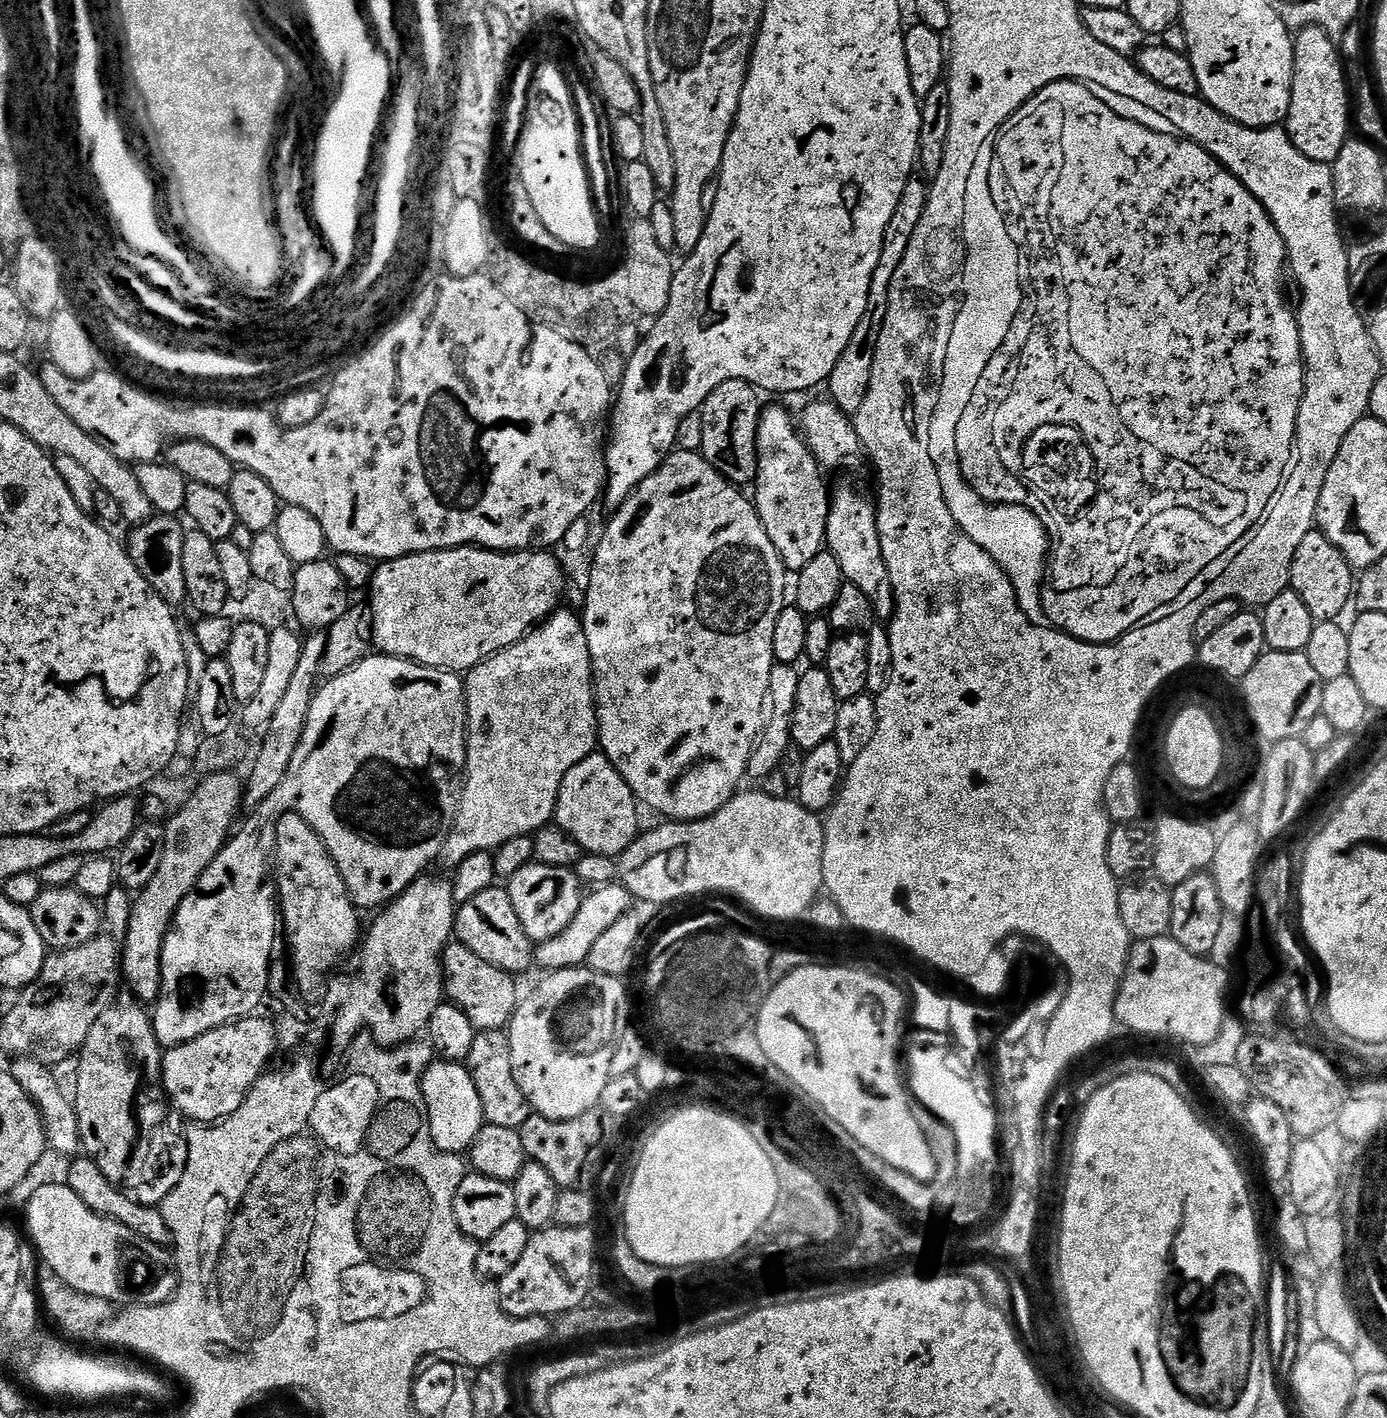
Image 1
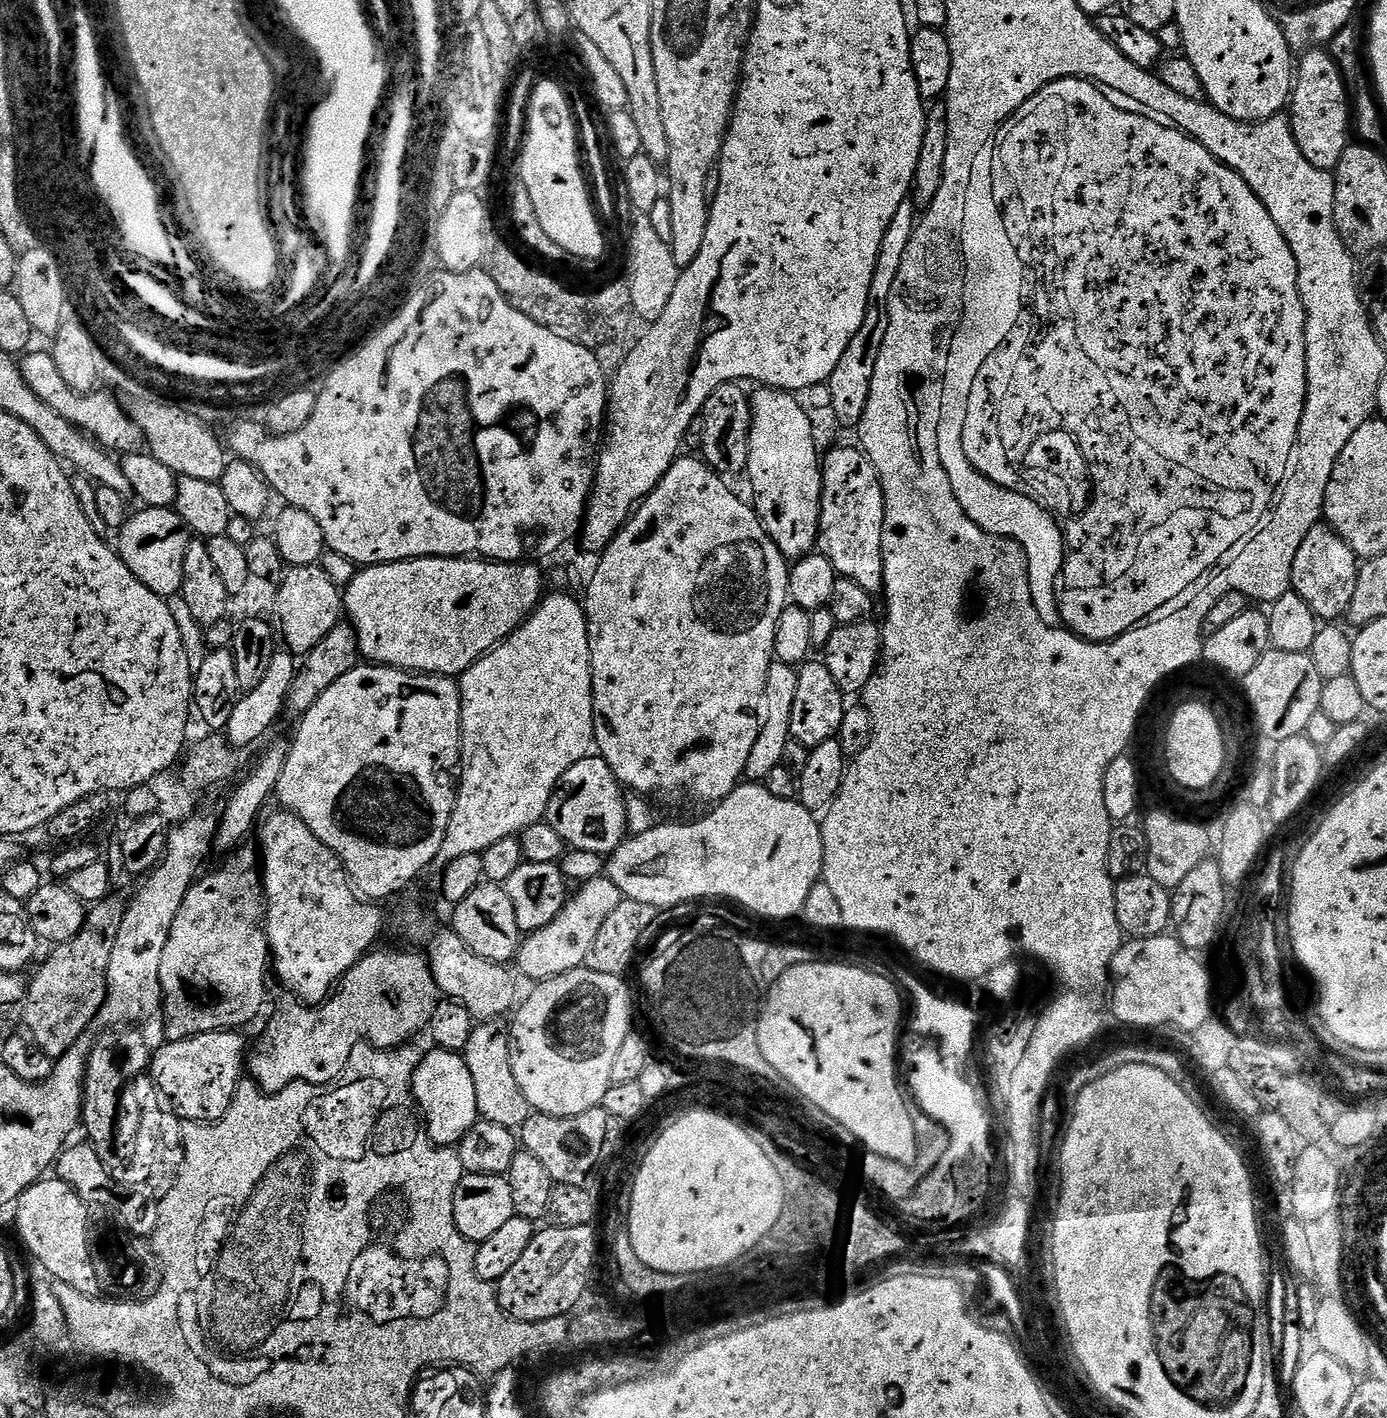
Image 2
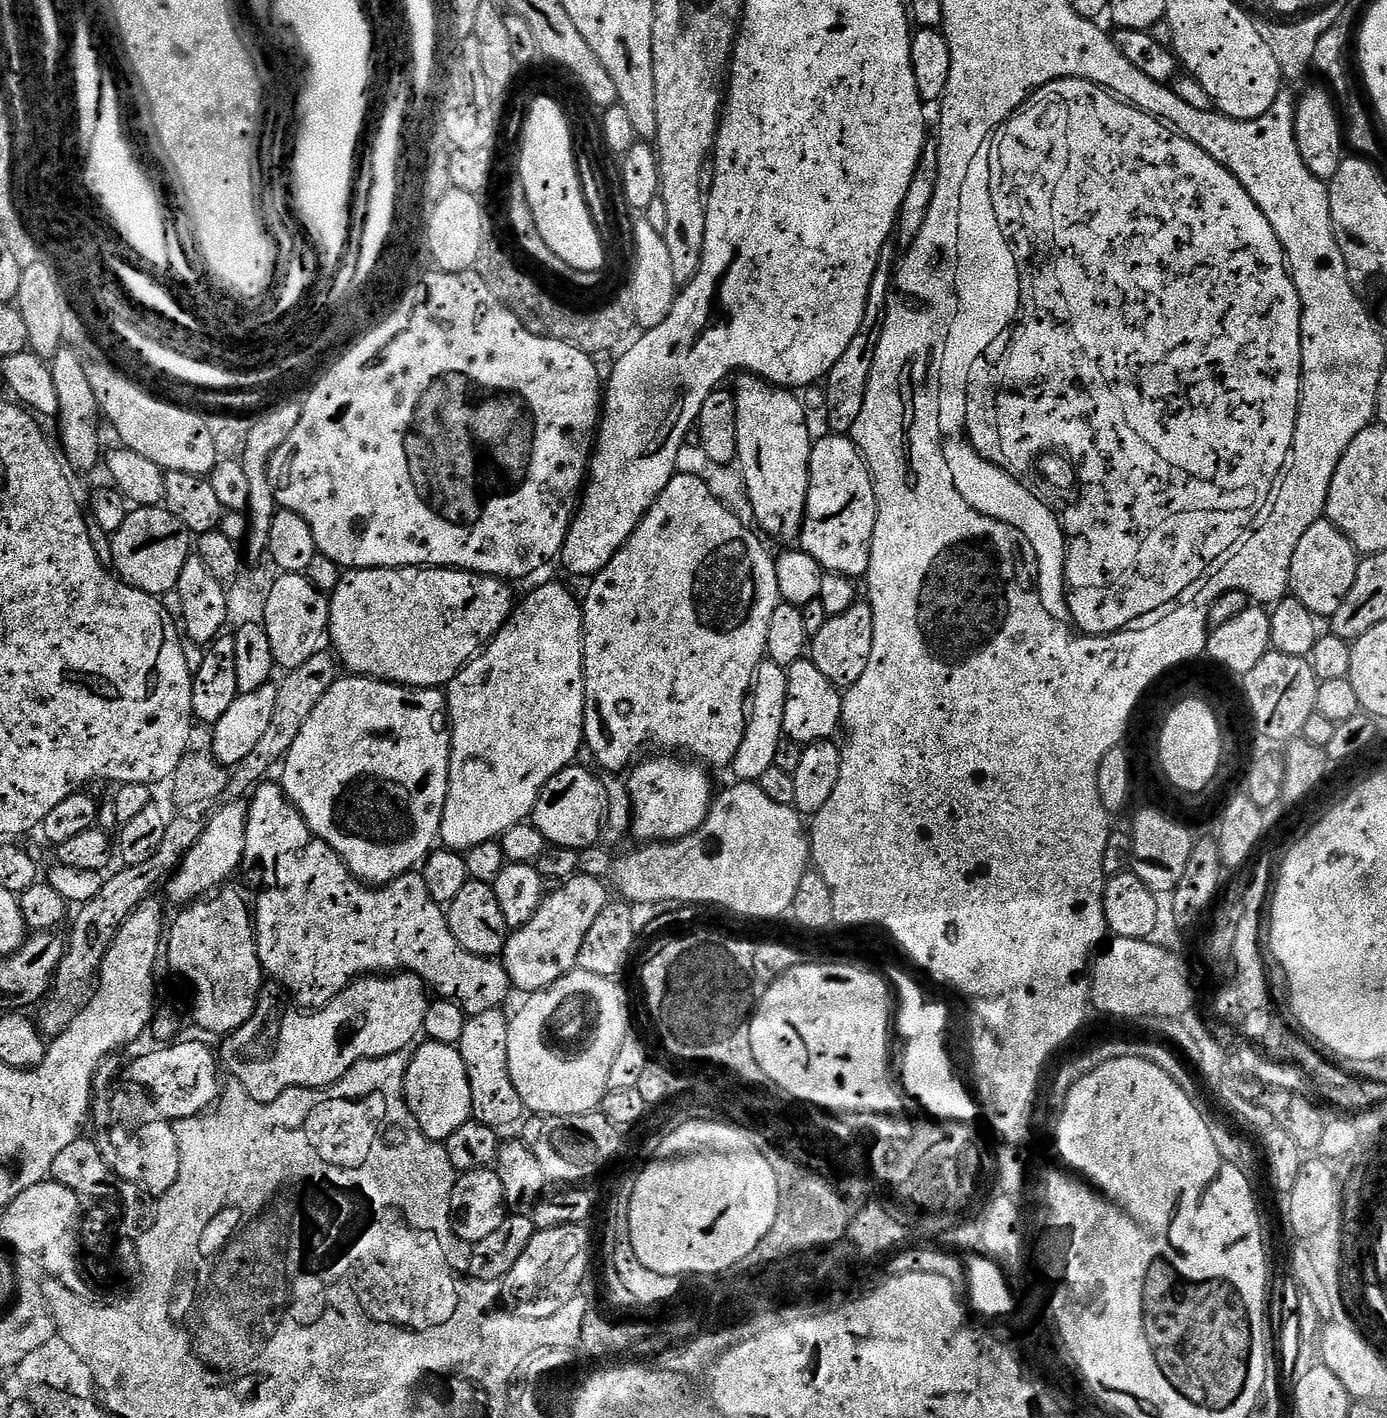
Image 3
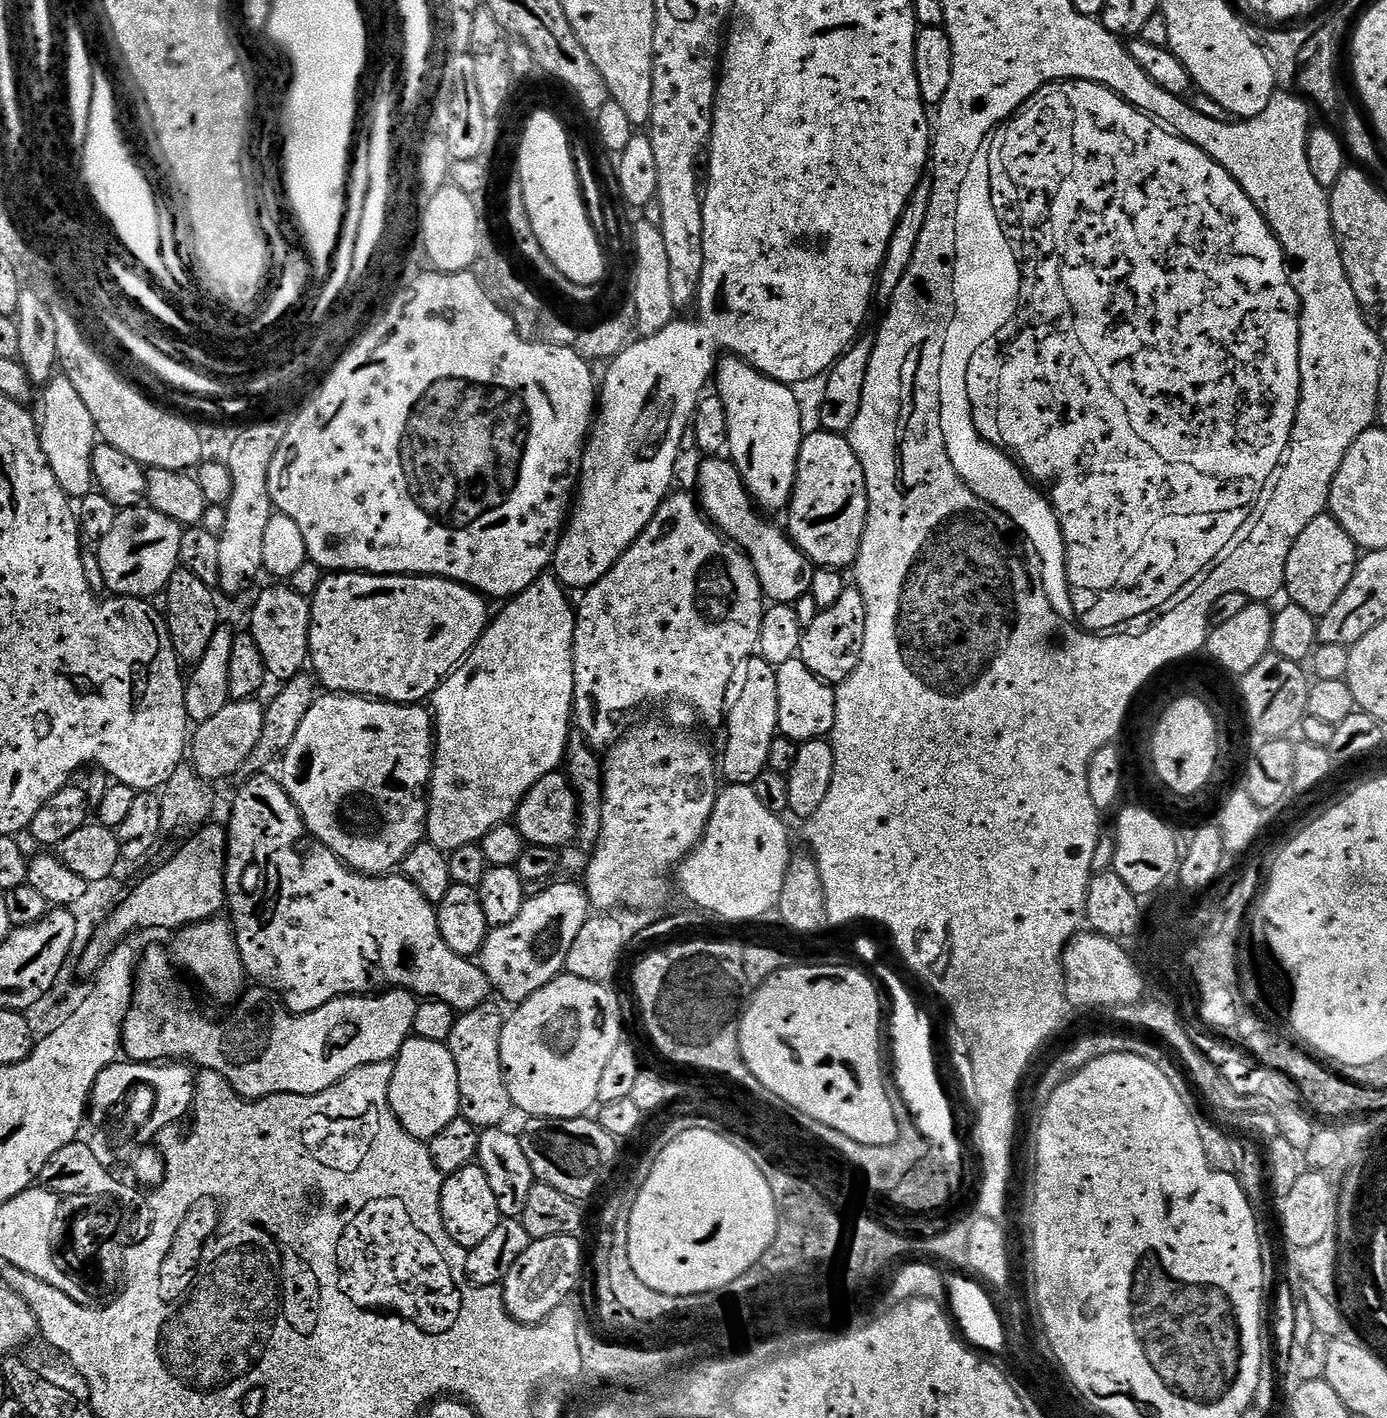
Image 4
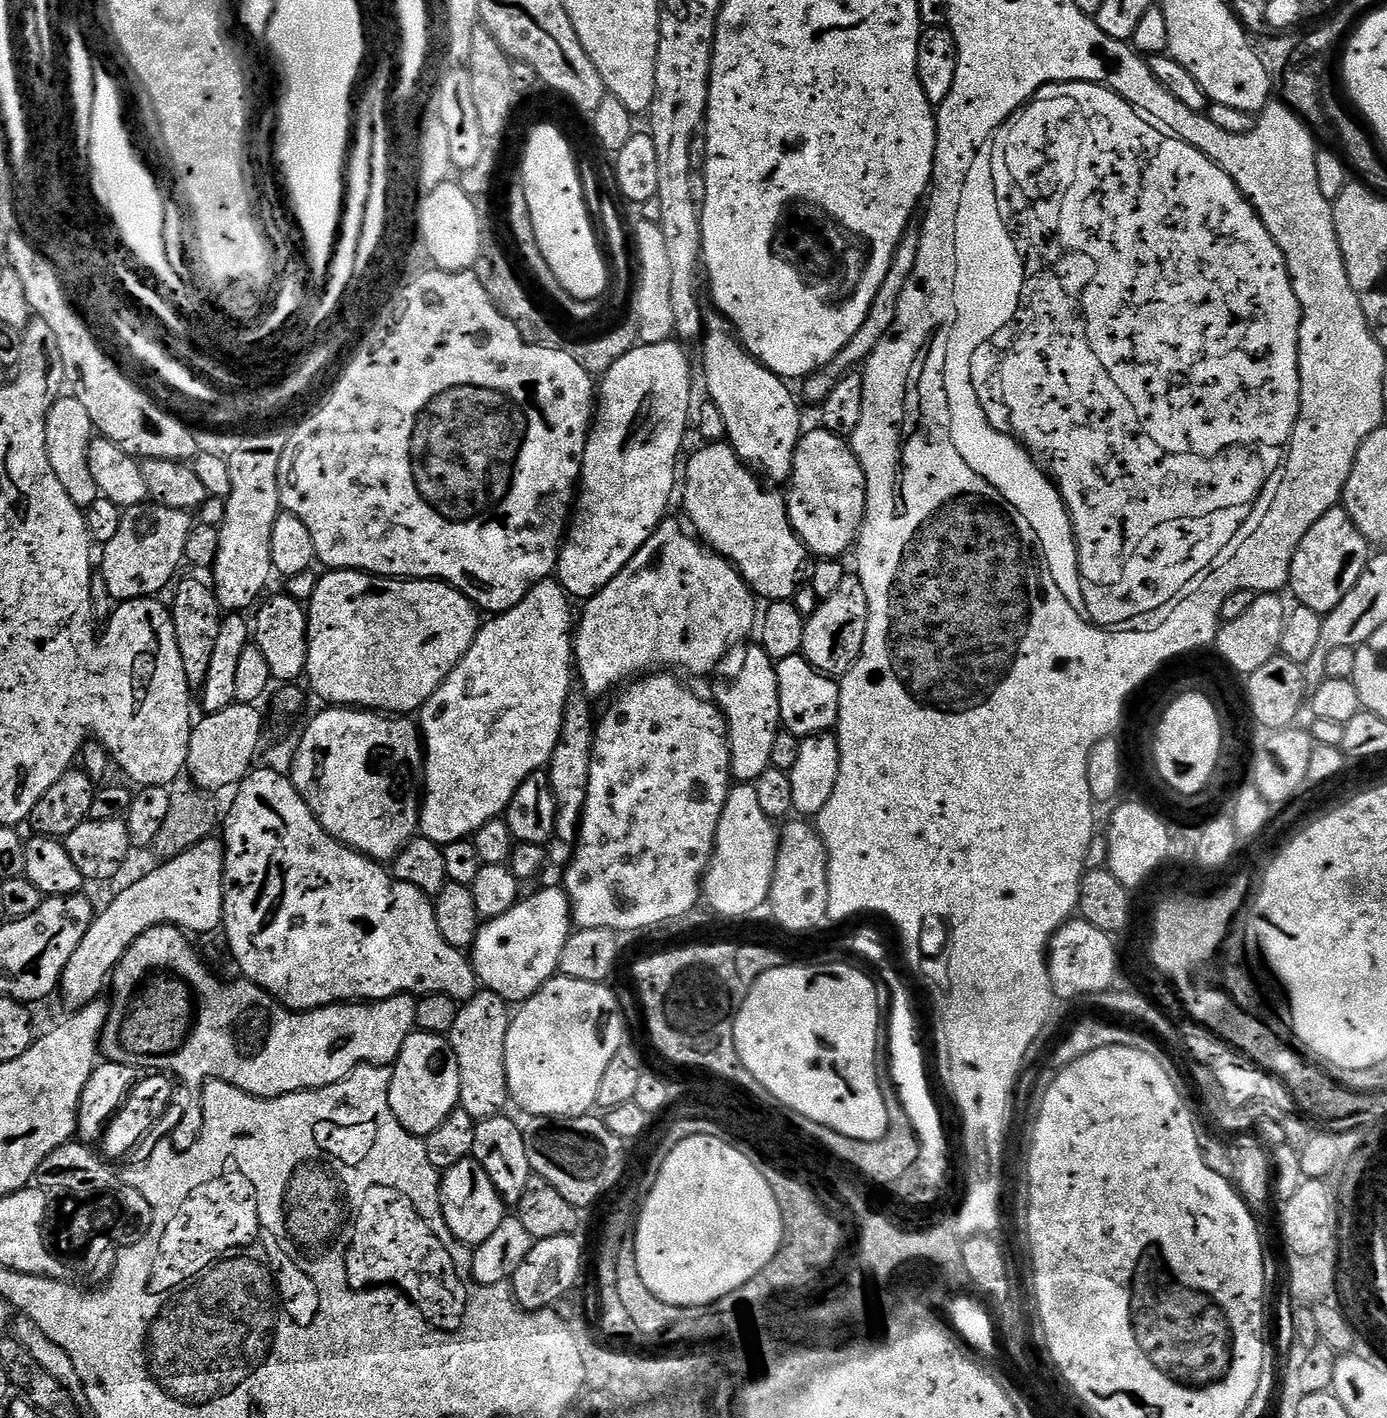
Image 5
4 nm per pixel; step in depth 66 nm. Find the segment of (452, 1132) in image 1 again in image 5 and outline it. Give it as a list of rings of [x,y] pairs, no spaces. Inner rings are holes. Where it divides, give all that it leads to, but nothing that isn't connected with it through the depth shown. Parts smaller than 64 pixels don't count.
[[[413,1031],[392,1072],[390,1103],[403,1127],[415,1136],[431,1137],[457,1111],[461,1087],[460,1055],[453,1041],[444,1034]]]

